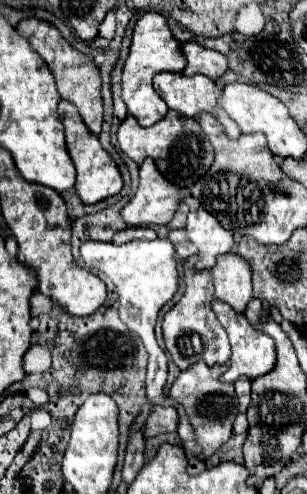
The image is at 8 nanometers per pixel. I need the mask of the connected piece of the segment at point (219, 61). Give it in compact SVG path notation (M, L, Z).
M193 40L183 44L183 52L187 56L187 68L183 70L185 76L203 74L203 76L209 76L209 78L217 80L229 68L229 60L227 60L225 54L209 50L209 48L203 48Z

